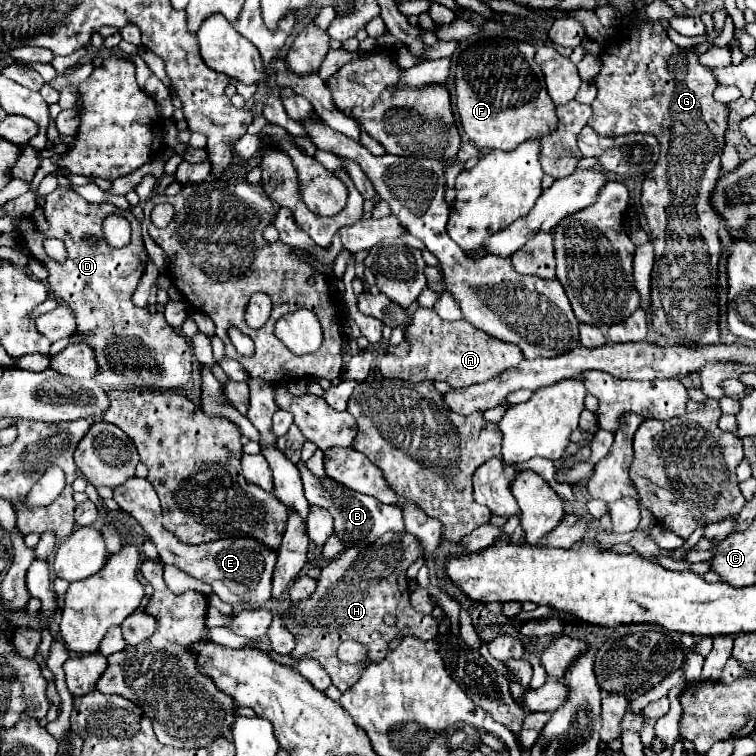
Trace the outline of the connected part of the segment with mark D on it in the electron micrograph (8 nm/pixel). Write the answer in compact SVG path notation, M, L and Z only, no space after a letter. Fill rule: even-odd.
M57 187L55 191L51 191L47 197L47 219L51 221L51 229L47 233L33 229L33 217L25 215L19 217L15 221L15 231L17 231L17 245L19 241L23 241L23 245L27 247L29 255L37 261L41 261L47 271L49 271L49 289L53 293L53 297L59 303L67 303L67 307L73 311L75 315L75 337L77 343L85 343L93 349L95 353L95 361L99 365L97 369L97 383L109 391L109 389L141 389L141 391L159 391L163 389L177 389L187 385L187 381L191 379L191 371L193 371L193 353L191 347L185 339L185 335L177 333L173 327L167 325L165 317L153 317L149 313L149 309L141 309L131 301L131 295L135 291L135 285L139 283L139 277L145 271L147 265L147 251L141 239L141 225L139 221L133 217L131 211L121 211L109 203L87 203L83 197L79 197L73 189L67 187ZM109 215L121 215L131 223L131 243L123 249L115 249L111 247L103 233L101 233L101 225ZM43 235L55 235L57 239L61 239L67 247L67 261L65 263L55 263L53 259L49 259L43 251Z

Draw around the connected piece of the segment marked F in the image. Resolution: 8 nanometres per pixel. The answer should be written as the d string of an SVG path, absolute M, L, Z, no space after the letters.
M505 35L479 37L459 51L453 67L457 113L467 137L483 149L513 151L519 143L543 137L557 123L545 79L535 63L535 47Z

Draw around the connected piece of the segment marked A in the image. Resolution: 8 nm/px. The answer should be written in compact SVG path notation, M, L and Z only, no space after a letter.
M423 307L415 311L413 321L405 331L405 337L411 343L407 357L395 359L395 357L383 355L379 359L379 371L387 379L403 379L411 383L441 379L441 381L447 381L451 387L467 387L473 383L489 381L491 377L497 377L505 369L519 365L523 359L523 353L521 349L517 349L517 345L499 341L475 329L465 319L441 321L441 317L433 313L433 309L423 309Z

